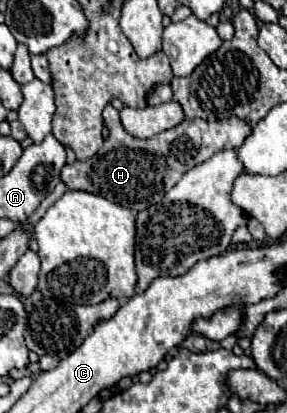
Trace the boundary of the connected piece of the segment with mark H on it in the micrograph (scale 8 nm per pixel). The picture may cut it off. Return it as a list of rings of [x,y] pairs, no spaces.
[[[107,104],[103,110],[103,120],[111,130],[111,136],[89,160],[75,160],[73,164],[65,164],[61,170],[61,180],[69,190],[83,190],[105,196],[107,200],[117,202],[133,212],[141,212],[151,204],[161,202],[163,194],[169,192],[189,168],[209,160],[215,152],[239,148],[251,134],[251,124],[239,118],[227,118],[219,122],[195,118],[177,124],[177,128],[159,132],[153,138],[139,140],[125,132],[119,122],[119,112],[111,104]]]

